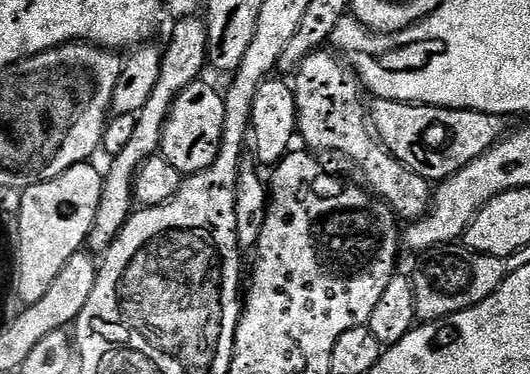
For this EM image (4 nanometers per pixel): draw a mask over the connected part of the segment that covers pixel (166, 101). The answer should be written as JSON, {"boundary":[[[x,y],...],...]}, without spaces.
{"boundary":[[[185,17],[173,27],[173,37],[169,49],[164,52],[161,72],[155,84],[154,92],[148,97],[147,103],[141,111],[136,114],[137,124],[135,134],[131,141],[123,149],[123,153],[112,156],[109,172],[106,170],[103,175],[103,182],[100,186],[101,197],[99,209],[95,213],[95,225],[91,229],[87,240],[87,247],[90,252],[103,253],[115,241],[117,234],[123,229],[123,225],[135,207],[133,197],[133,178],[137,176],[137,170],[144,165],[152,155],[158,154],[161,150],[161,138],[167,117],[183,89],[187,85],[198,82],[209,63],[209,24],[201,17]]]}

